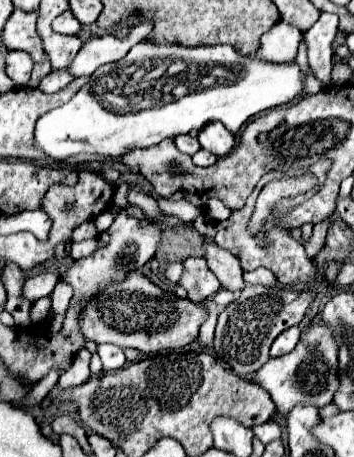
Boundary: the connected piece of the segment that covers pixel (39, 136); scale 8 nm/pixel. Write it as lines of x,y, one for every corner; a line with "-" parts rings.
143,40
135,44
119,62
99,66
89,82
63,106
45,112
37,120
35,146
53,162
65,164
67,158
77,154
99,154
107,158
123,156
135,148
149,148
165,138
187,134
189,130
201,130
213,120
221,120
233,134
261,110
269,110
291,102
301,94
303,76
295,62
269,64
263,60
251,60
239,56
231,46
181,46
159,44
155,40

